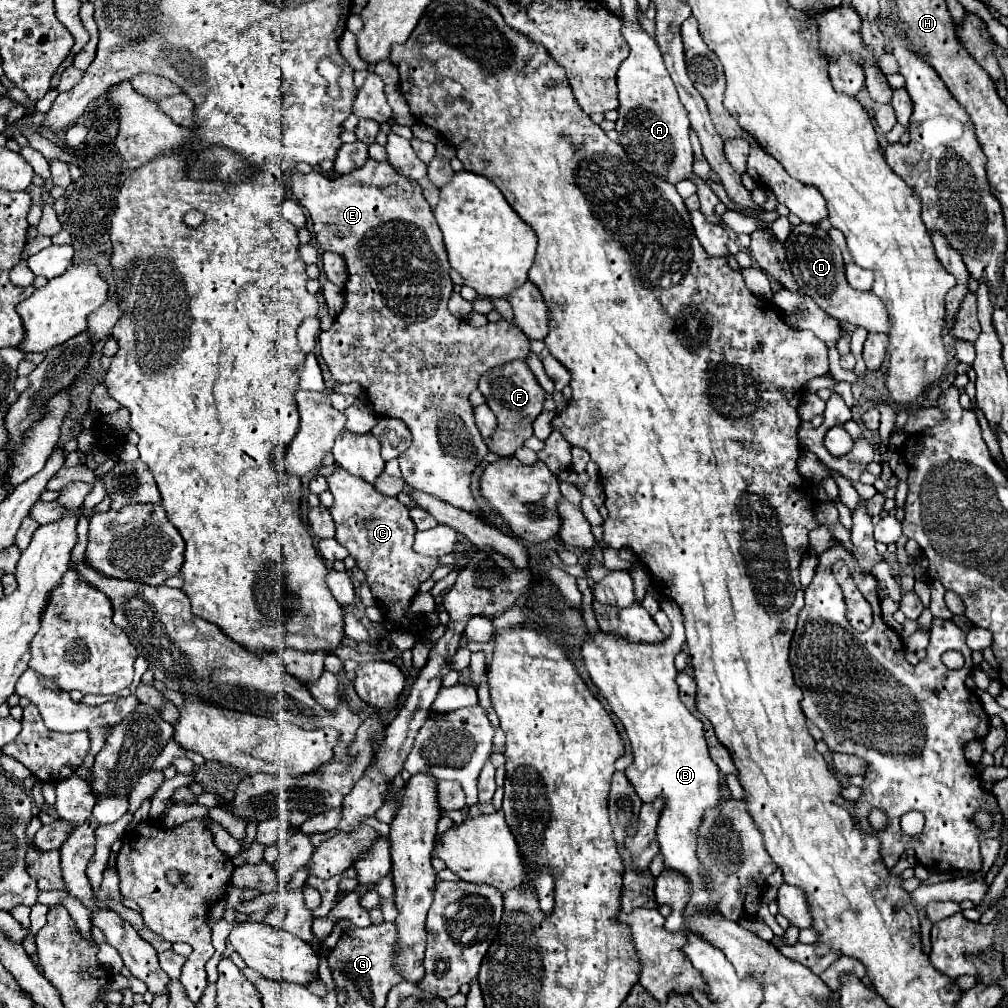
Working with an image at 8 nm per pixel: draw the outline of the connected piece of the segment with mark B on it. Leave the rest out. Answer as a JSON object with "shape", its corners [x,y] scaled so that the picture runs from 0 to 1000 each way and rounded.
{"shape":[[[665,595],[655,597],[655,603],[661,605],[661,611],[665,613],[667,623],[669,623],[667,631],[661,637],[657,637],[655,641],[653,639],[625,639],[617,633],[609,633],[605,629],[599,629],[597,625],[593,625],[591,629],[581,631],[581,635],[575,641],[575,649],[577,649],[577,655],[581,659],[587,679],[601,692],[609,710],[617,716],[621,730],[625,732],[625,740],[627,740],[627,748],[629,748],[629,758],[621,764],[625,778],[629,780],[629,784],[637,796],[649,796],[651,792],[661,794],[661,802],[657,804],[651,827],[653,827],[653,835],[655,835],[655,847],[659,849],[659,857],[663,861],[669,861],[669,863],[675,863],[677,867],[681,867],[688,879],[687,891],[681,897],[681,907],[688,907],[690,901],[694,901],[694,899],[700,899],[702,903],[710,905],[710,899],[706,897],[704,887],[700,883],[696,883],[698,869],[694,867],[694,855],[690,851],[690,825],[692,825],[692,819],[696,817],[698,804],[710,800],[716,792],[714,764],[706,756],[706,752],[702,750],[702,742],[700,742],[700,734],[698,734],[698,726],[696,726],[696,716],[692,712],[688,712],[683,706],[683,702],[675,696],[675,687],[673,687],[673,679],[671,679],[673,665],[669,661],[669,651],[675,647],[675,641],[681,635],[675,603]]]}

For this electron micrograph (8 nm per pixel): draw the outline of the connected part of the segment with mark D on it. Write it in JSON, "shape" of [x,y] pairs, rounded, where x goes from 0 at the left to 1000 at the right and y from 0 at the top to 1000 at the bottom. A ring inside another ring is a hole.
{"shape":[[[794,222],[788,224],[782,238],[778,240],[780,256],[786,266],[786,272],[798,292],[804,292],[806,298],[825,315],[843,319],[847,323],[855,323],[861,329],[883,329],[883,317],[879,312],[879,304],[875,304],[875,298],[869,296],[865,290],[851,290],[847,288],[839,274],[837,274],[837,258],[833,252],[833,246],[825,240],[821,230],[808,226],[806,222]]]}

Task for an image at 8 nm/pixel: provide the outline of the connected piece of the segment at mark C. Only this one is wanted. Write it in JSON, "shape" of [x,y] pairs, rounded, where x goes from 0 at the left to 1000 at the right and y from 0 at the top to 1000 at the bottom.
{"shape":[[[339,464],[325,474],[325,482],[331,490],[327,508],[333,518],[333,536],[345,544],[345,548],[353,554],[353,562],[361,565],[363,577],[373,597],[379,599],[383,613],[391,621],[421,633],[425,629],[423,615],[413,609],[405,611],[405,603],[415,589],[417,579],[429,571],[437,558],[435,554],[423,554],[409,546],[413,522],[405,510],[405,504],[395,494],[383,494],[381,490],[375,490],[371,482],[347,472]]]}

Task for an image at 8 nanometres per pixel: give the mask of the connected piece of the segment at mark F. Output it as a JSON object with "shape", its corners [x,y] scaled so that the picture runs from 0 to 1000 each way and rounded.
{"shape":[[[518,357],[494,363],[488,369],[480,371],[476,375],[476,389],[480,391],[482,401],[494,417],[494,425],[488,437],[484,438],[486,448],[492,448],[494,452],[510,452],[510,448],[520,440],[520,437],[528,433],[528,419],[538,409],[542,389],[536,385],[524,361]]]}

